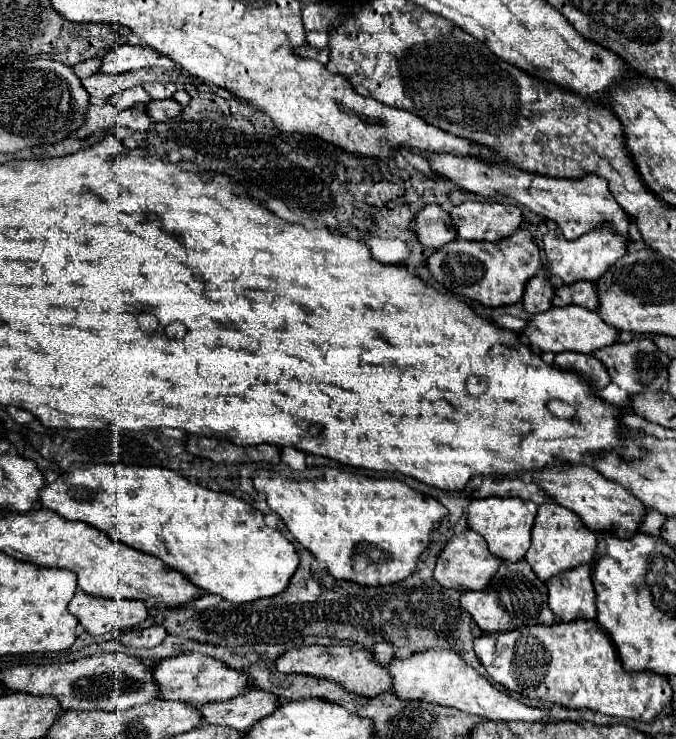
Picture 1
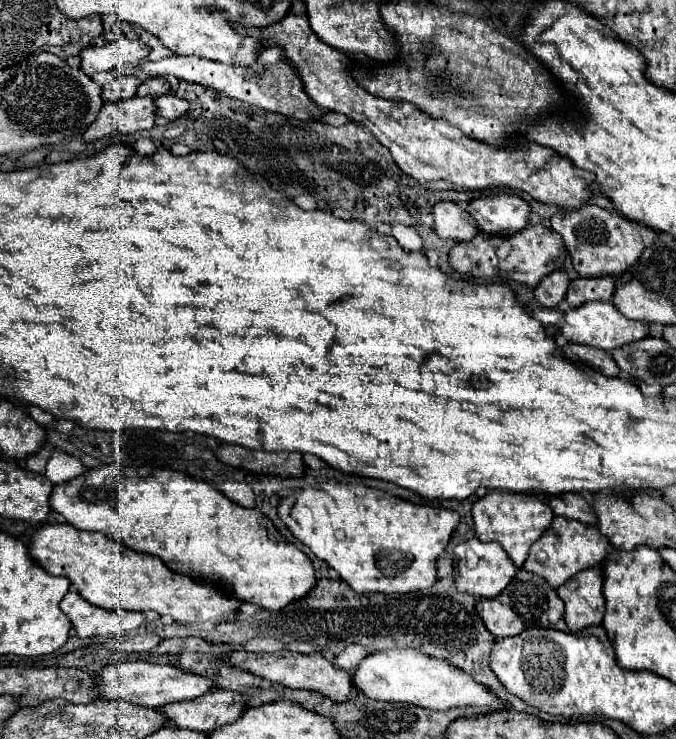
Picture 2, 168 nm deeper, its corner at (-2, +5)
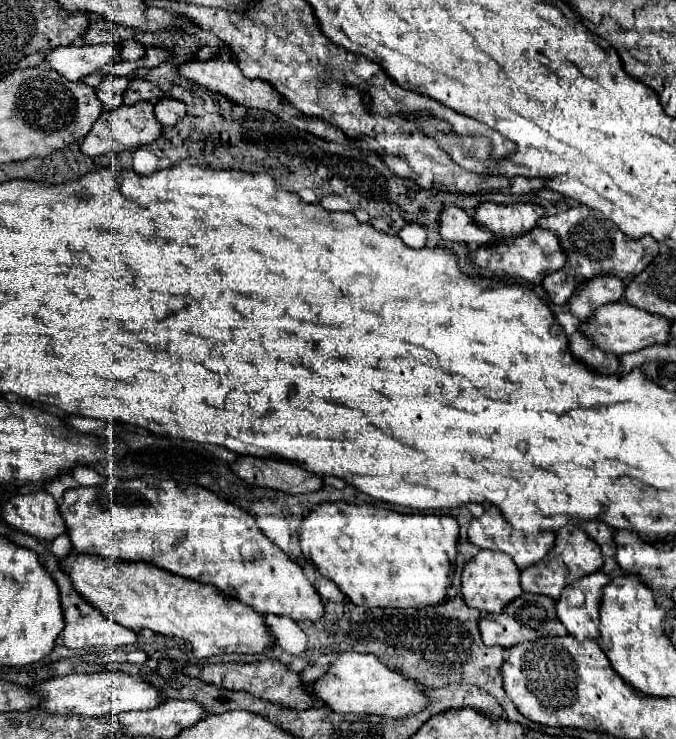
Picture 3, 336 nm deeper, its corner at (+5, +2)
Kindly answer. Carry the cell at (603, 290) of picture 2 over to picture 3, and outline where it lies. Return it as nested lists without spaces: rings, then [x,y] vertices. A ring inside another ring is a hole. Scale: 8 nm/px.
[[[603,274],[599,278],[591,278],[585,284],[581,284],[579,290],[575,290],[575,294],[571,296],[571,302],[567,304],[569,312],[575,318],[579,318],[581,322],[585,322],[597,306],[621,300],[623,288],[625,288],[623,280],[609,276],[609,274]]]

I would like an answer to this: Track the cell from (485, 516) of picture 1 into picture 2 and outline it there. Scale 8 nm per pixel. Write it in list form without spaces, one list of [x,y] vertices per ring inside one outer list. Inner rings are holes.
[[[488,491],[486,497],[478,499],[472,507],[472,519],[474,519],[474,531],[480,541],[496,541],[504,547],[504,551],[510,555],[516,567],[522,567],[528,549],[532,543],[550,527],[554,519],[554,511],[540,499],[518,495],[518,493],[506,493],[506,491]]]

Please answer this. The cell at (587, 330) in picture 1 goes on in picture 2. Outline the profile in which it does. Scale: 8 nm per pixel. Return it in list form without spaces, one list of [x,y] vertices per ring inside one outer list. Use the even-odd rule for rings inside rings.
[[[600,301],[600,303],[586,303],[586,307],[578,307],[578,309],[568,309],[564,313],[564,317],[556,323],[556,329],[570,341],[570,343],[578,343],[578,345],[590,345],[596,349],[604,349],[604,351],[612,351],[616,347],[634,343],[638,339],[648,337],[650,333],[650,323],[644,321],[632,321],[632,319],[624,319],[624,315],[614,307],[612,301]]]

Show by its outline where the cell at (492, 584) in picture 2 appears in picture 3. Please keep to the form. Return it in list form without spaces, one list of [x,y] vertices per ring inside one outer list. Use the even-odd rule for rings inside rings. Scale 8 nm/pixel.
[[[481,550],[463,568],[461,594],[463,594],[465,604],[471,608],[477,608],[481,612],[501,612],[505,604],[509,604],[513,598],[523,594],[521,584],[519,584],[519,568],[515,566],[515,562],[511,562],[511,556],[503,552]]]

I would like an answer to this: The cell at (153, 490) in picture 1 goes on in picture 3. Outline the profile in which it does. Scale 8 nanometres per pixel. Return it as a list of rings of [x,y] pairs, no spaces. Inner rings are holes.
[[[155,476],[133,480],[109,480],[91,488],[65,490],[59,512],[65,520],[67,534],[75,552],[97,554],[109,560],[149,562],[171,574],[185,576],[203,584],[219,588],[223,594],[247,602],[259,614],[281,614],[293,620],[315,620],[323,616],[323,604],[315,586],[307,580],[301,566],[297,566],[279,546],[275,546],[257,526],[255,518],[231,502],[221,500],[213,492],[189,484],[179,486],[175,480],[161,480]]]

